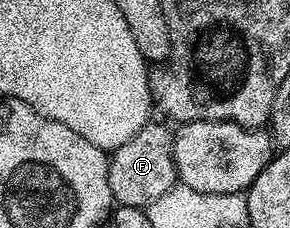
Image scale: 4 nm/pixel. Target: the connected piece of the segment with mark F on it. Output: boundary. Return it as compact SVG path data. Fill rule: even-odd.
M156 122L145 124L143 130L139 130L139 134L135 134L135 138L131 138L131 142L123 142L123 146L116 148L109 156L111 194L120 207L144 210L149 207L151 202L155 202L155 198L167 194L167 190L171 190L178 183L177 167L173 157L173 132L171 128L168 128L170 125L165 124L156 124Z

